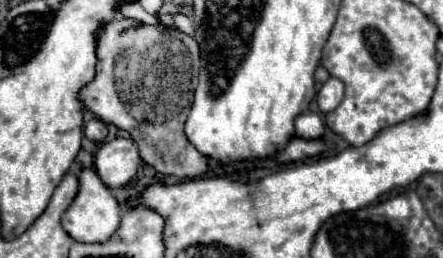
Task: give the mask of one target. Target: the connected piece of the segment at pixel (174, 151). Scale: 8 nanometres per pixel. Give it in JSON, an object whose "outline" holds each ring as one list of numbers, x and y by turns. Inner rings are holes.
{"outline":[[132,18,114,20,106,24,104,32,100,32,98,44,98,66,96,80,80,92,80,100,106,124,120,126,120,108,126,110,126,104,120,100,128,100,128,120,138,130,138,142,142,146,142,160,156,168,162,174,172,174,178,178,196,178,206,174,208,158,200,154,184,134,184,122,192,106,192,96,200,70,200,52,198,44,192,36,166,26,148,26],[120,84,120,96,116,90],[136,116,136,118,134,118],[148,136,148,140,144,138]]}

